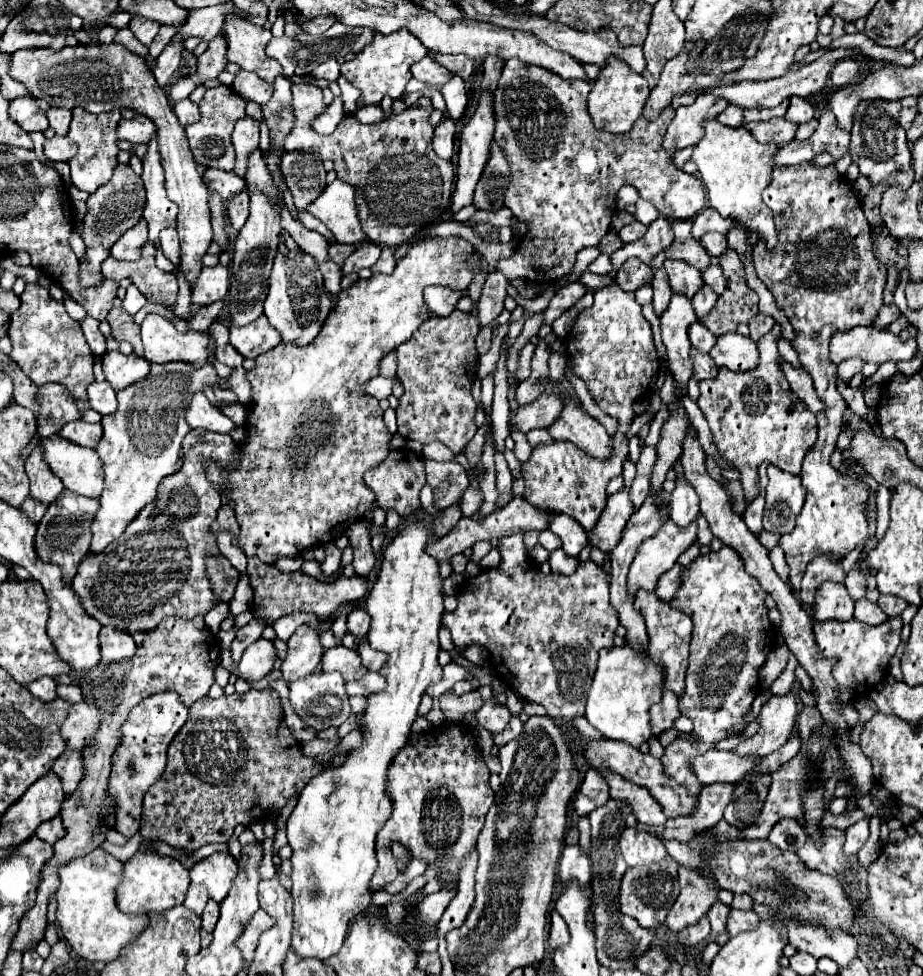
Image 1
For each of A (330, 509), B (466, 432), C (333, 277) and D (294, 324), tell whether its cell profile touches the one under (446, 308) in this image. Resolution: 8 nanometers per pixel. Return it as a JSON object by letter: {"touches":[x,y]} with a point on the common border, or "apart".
{"A":{"touches":[439,285]},"B":{"touches":[446,315]},"C":"apart","D":"apart"}

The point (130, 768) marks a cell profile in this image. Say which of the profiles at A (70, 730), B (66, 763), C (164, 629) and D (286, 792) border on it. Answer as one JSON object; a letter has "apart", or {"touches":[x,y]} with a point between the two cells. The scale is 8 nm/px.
{"A":"apart","B":"apart","C":{"touches":[121,742]},"D":{"touches":[163,770]}}

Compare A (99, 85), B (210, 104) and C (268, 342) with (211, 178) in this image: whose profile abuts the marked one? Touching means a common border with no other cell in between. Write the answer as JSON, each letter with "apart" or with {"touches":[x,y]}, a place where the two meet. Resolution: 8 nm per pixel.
{"A":{"touches":[203,181]},"B":{"touches":[218,168]},"C":"apart"}

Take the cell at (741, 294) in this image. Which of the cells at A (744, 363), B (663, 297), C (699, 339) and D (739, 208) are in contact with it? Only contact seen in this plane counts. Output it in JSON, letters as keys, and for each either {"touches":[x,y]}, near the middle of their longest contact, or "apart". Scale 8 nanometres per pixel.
{"A":{"touches":[726,333]},"B":"apart","C":{"touches":[709,330]},"D":"apart"}

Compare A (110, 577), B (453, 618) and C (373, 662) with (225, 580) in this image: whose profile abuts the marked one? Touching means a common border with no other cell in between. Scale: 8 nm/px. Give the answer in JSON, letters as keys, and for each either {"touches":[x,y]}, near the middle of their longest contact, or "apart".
{"A":{"touches":[207,574]},"B":"apart","C":"apart"}

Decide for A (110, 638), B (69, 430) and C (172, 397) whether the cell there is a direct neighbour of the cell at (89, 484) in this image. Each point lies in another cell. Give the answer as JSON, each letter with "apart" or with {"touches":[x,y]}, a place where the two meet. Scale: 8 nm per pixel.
{"A":"apart","B":{"touches":[73,442]},"C":{"touches":[102,470]}}

